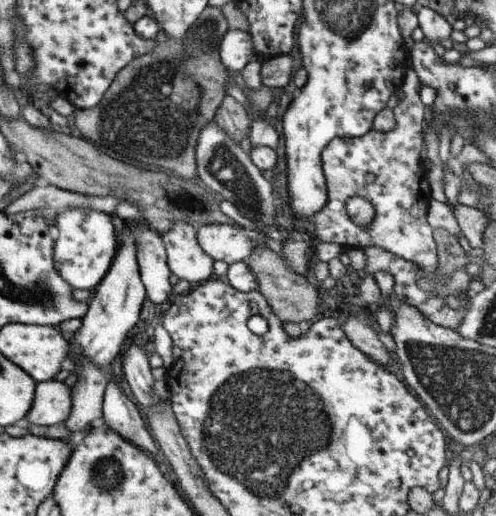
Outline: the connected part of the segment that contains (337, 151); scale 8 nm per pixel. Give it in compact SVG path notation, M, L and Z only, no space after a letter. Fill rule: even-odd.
M408 68L400 86L404 96L392 109L394 123L396 123L392 130L388 130L388 132L370 130L362 137L336 137L324 146L320 154L320 163L322 163L324 174L326 202L318 212L307 218L307 224L311 225L311 233L321 243L338 244L346 249L376 246L403 260L413 262L421 274L427 274L427 272L435 272L438 257L431 236L431 228L426 223L426 211L431 197L427 182L428 172L419 156L422 152L422 144L424 144L424 127L427 126L424 122L424 106L418 97L420 87L421 83L415 72ZM353 196L369 200L375 208L374 218L369 224L366 224L366 227L356 227L356 224L346 214L345 200Z

